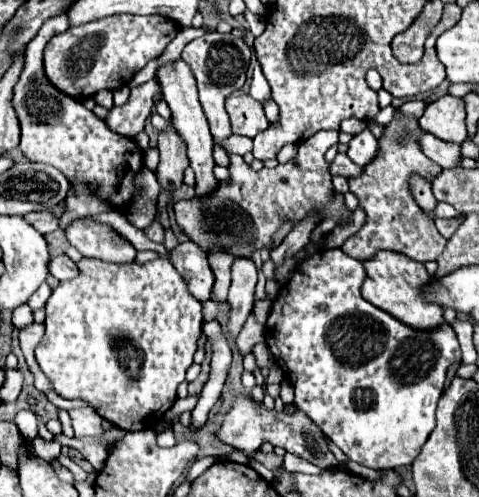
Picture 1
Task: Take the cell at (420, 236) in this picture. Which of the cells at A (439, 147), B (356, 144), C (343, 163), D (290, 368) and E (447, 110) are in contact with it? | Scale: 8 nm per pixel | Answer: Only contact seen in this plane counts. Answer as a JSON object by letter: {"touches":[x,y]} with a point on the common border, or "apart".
{"A":{"touches":[426,154]},"B":{"touches":[376,154]},"C":{"touches":[357,175]},"D":{"touches":[349,255]},"E":{"touches":[419,124]}}

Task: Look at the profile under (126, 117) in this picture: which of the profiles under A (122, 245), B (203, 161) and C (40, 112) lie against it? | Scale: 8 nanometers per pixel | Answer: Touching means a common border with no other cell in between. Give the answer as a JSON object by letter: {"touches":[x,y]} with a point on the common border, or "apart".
{"A":"apart","B":{"touches":[159,84]},"C":{"touches":[116,132]}}

